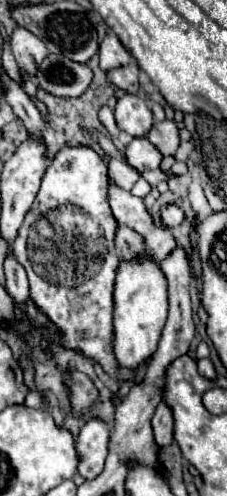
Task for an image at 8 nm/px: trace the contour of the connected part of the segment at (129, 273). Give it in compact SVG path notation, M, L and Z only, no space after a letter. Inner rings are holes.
M120 261L114 289L114 357L124 369L138 369L150 359L166 323L166 277L154 261Z

